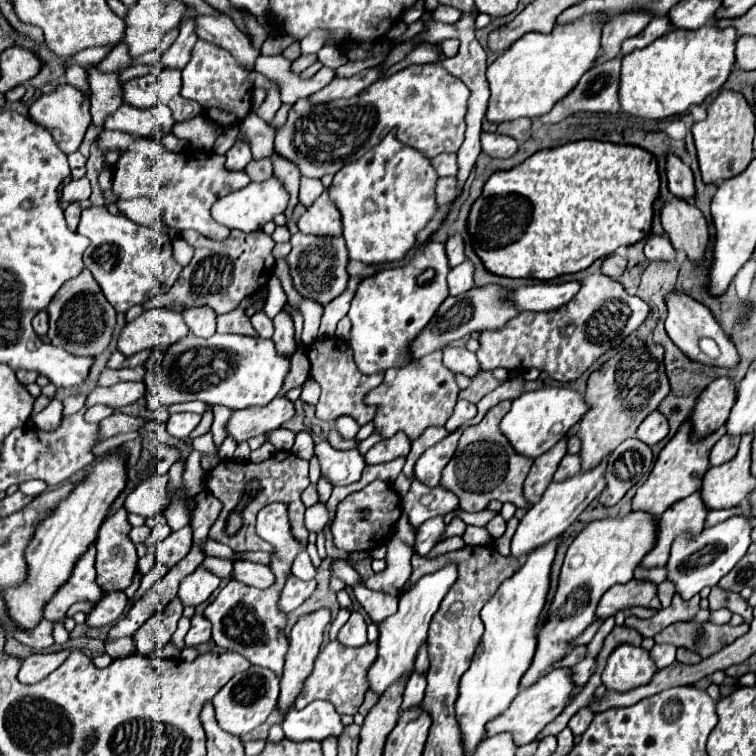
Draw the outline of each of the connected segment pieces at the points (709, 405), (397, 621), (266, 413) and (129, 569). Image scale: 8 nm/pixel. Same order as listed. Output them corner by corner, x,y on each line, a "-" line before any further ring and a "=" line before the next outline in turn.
722,376
708,384
708,388
696,400
696,408
692,410
692,436
704,438
726,424
732,404
736,402
736,384
=
448,562
444,568
436,570
434,574
426,574
422,576
416,584
410,584
398,598
398,612
392,614
388,620
382,620
378,624
378,658
374,662
374,666
368,672
368,680
370,680
370,690
374,690
378,696
382,696
382,692
396,682
398,678
402,678
404,674
414,670
414,658
418,648
422,646
422,642
428,638
428,626
430,620
434,616
434,612
438,610
442,598
446,596
448,588
454,584
456,580
456,562
=
276,396
276,400
264,408
244,408
232,412
230,420
226,422
226,436
240,444
254,436
280,428
292,416
294,404
286,396
=
124,508
116,510
112,516
108,516
104,520
104,524
100,526
100,532
98,532
98,540
96,540
96,582
104,594
126,590
132,582
134,572
136,572
138,556
136,556
134,544
128,538
130,524
128,524
126,516
128,514

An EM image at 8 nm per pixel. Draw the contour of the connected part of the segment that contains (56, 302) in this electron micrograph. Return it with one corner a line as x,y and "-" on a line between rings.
86,268
82,270
82,274
62,284
62,288
56,292
46,312
50,316
50,330
48,330
50,342
76,356
92,358
104,352
116,326
116,310
108,304
100,286

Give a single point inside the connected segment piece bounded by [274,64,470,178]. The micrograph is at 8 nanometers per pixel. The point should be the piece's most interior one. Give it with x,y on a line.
426,105

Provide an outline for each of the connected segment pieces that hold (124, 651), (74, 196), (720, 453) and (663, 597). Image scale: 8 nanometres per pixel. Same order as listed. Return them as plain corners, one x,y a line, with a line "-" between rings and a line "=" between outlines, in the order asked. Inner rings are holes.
130,636
126,638
116,638
116,640
104,640
104,646
106,646
106,654
110,658
122,658
122,656
132,656
136,654
136,644
=
78,178
78,180
70,180
68,184
64,184
62,188
62,200
66,202
80,202
80,200
86,200
90,196
90,184
88,184
88,178
=
724,434
724,436
714,444
714,448
712,448
712,452
710,452
710,466
720,466
720,464
732,460
732,458
736,456
736,452
738,452
738,442
740,442
740,438
=
662,582
660,586
658,586
658,598
660,598
660,602
662,602
662,606
664,608
668,608
670,606
670,602
672,602
672,596
674,596
674,586
672,586
672,582

